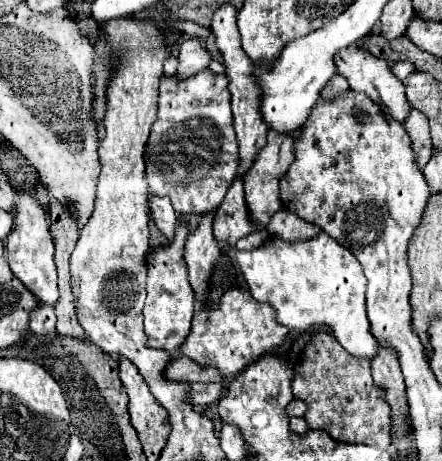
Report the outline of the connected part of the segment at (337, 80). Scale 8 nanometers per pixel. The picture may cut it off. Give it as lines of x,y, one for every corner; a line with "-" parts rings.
334,76
332,80
330,80
330,84
322,90
322,98
324,100
332,100
332,98
336,98
336,96
340,96
344,90
348,90
348,84
346,84
346,78
344,76

